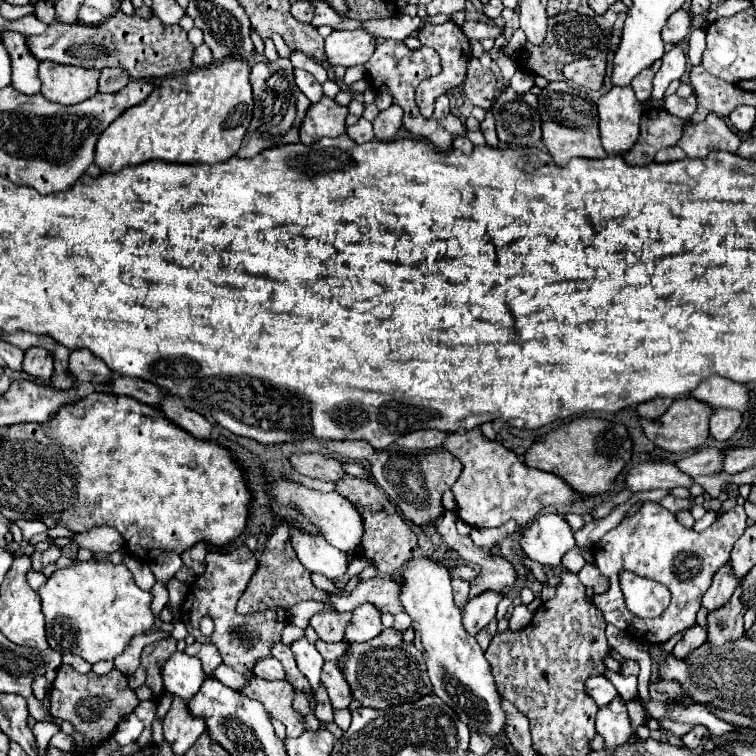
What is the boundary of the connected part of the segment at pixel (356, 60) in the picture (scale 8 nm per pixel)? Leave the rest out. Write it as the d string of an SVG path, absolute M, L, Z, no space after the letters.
M333 30L325 38L325 54L329 66L365 64L375 50L375 38L365 30Z

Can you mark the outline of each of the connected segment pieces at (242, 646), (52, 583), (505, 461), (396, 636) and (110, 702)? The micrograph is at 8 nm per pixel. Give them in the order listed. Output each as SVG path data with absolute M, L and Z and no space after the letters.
M241 546L231 552L209 552L205 560L207 560L205 572L189 586L191 592L187 594L187 600L181 606L183 624L187 626L187 632L197 642L203 642L203 634L199 632L199 620L203 616L209 616L215 622L215 632L211 634L209 642L215 644L217 650L221 652L223 664L245 676L251 676L253 666L259 660L271 656L273 644L281 640L281 632L289 624L287 610L273 608L273 610L263 610L263 612L255 612L247 616L241 616L235 612L237 600L244 593L258 567L254 553L247 546Z
M89 560L77 562L71 568L59 568L39 590L39 596L49 628L49 646L61 654L71 652L81 656L91 664L115 660L115 656L131 644L131 638L147 634L155 624L151 612L153 594L135 584L125 564L115 566L107 560Z
M479 428L469 430L467 434L449 434L443 442L443 450L459 458L463 464L463 472L453 484L453 494L459 518L473 528L497 528L511 518L517 526L527 526L535 522L537 514L545 506L573 506L583 500L583 496L569 488L565 480L555 474L529 468L513 450L487 440Z
M387 628L369 642L351 644L349 650L337 660L337 666L351 686L353 698L359 700L361 706L393 708L405 702L415 702L433 692L425 658L415 644L407 644L403 640L403 632L395 628Z
M61 664L57 668L57 678L51 684L51 708L53 716L69 720L73 728L83 734L85 744L89 748L101 746L107 738L113 736L119 720L125 718L125 714L131 714L133 708L139 704L135 698L135 692L127 686L127 676L121 674L117 668L113 668L105 676L97 676L95 672L79 674L69 664Z

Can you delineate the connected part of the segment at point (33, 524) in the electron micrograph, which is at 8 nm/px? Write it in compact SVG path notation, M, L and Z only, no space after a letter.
M17 520L15 524L23 530L23 538L25 538L25 540L31 540L31 536L49 530L41 520Z

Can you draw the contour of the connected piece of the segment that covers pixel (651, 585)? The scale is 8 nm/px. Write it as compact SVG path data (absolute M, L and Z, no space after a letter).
M621 572L619 584L625 596L627 608L639 618L655 618L669 606L671 592L659 582L645 580L631 572Z

